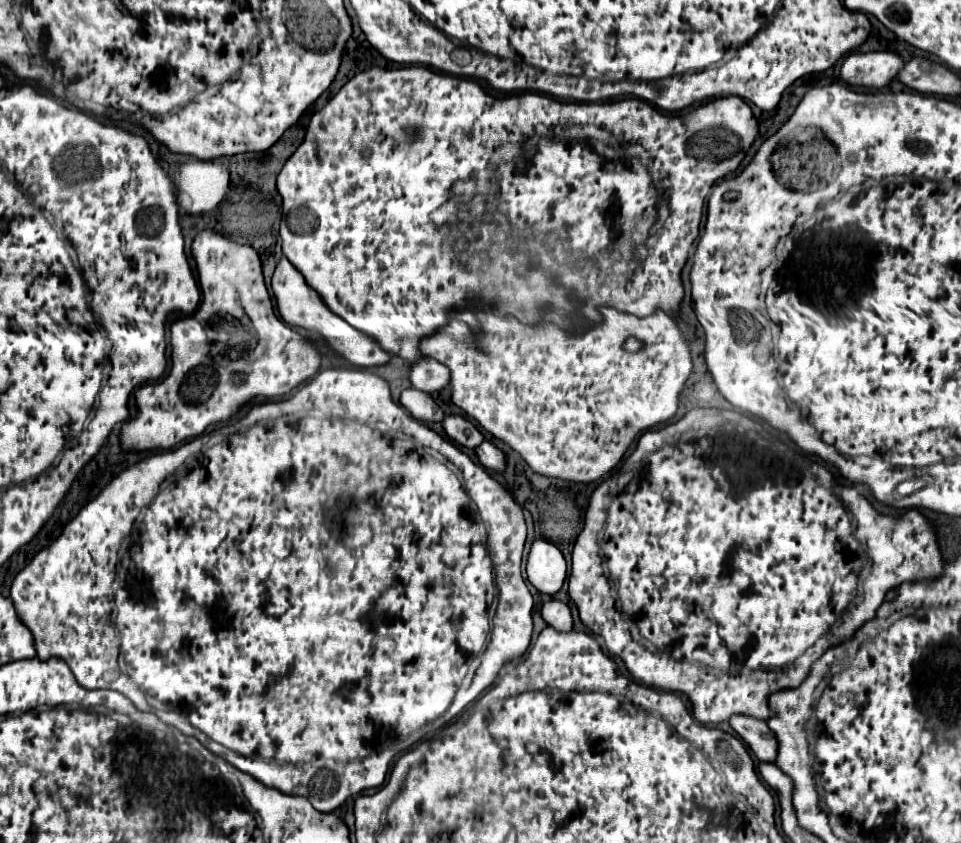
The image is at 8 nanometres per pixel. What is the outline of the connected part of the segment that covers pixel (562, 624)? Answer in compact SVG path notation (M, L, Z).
M550 600L542 606L542 618L544 622L558 630L558 632L570 632L572 630L572 616L570 616L570 608L568 604L560 602L560 600Z

